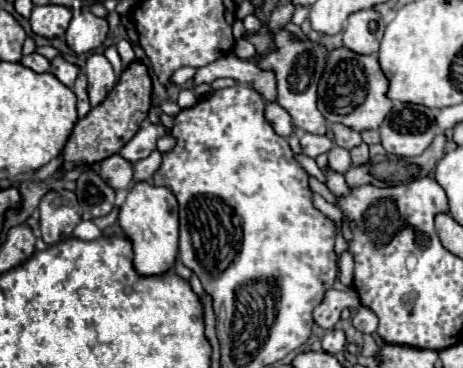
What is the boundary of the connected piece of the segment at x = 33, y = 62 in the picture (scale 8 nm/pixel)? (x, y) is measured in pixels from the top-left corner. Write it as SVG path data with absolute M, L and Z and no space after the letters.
M32 53L32 55L22 57L22 59L20 59L20 63L22 63L24 67L30 67L30 69L32 69L32 71L36 71L36 73L46 73L46 71L50 69L50 61L48 61L46 57L38 55L38 53Z

